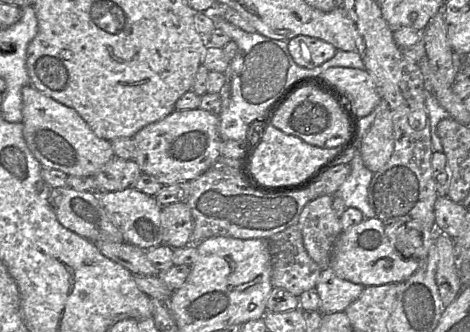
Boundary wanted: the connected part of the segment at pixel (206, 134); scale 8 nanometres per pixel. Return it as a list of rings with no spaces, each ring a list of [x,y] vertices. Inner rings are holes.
[[[202,109],[176,111],[142,128],[133,136],[135,162],[143,174],[156,178],[164,186],[193,181],[207,171],[221,155],[219,116]]]

